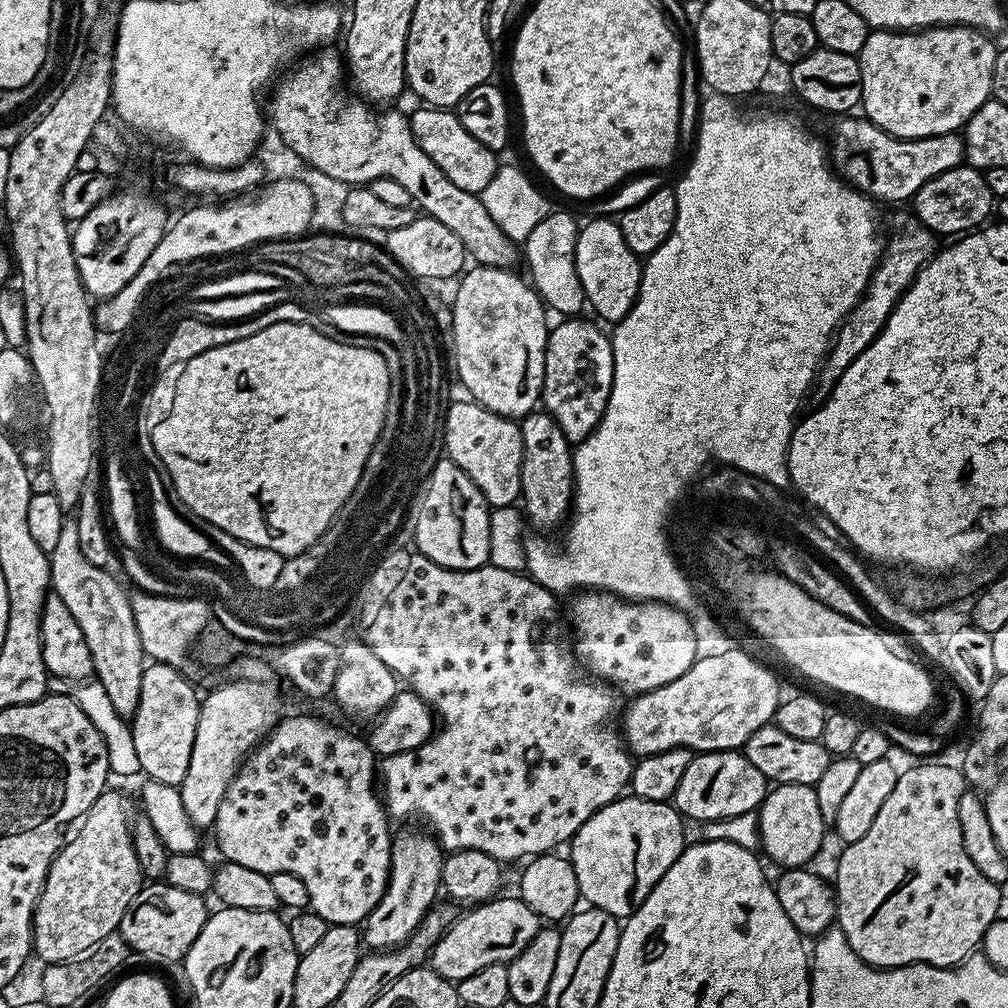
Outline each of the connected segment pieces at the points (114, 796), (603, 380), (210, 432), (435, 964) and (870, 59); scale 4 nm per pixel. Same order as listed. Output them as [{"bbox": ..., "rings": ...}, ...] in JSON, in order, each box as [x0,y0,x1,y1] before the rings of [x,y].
[{"bbox":[32,790,142,964],"rings":[[[105,790],[90,806],[79,825],[80,833],[69,839],[57,852],[48,871],[42,894],[36,903],[36,913],[32,919],[32,946],[35,955],[41,956],[44,964],[57,964],[63,960],[74,960],[89,952],[106,934],[117,931],[130,906],[130,902],[140,893],[142,873],[132,844],[133,833],[128,832],[127,812],[132,804],[120,792]]]},{"bbox":[540,318,614,445],"rings":[[[564,318],[557,328],[553,327],[548,334],[548,341],[544,347],[546,362],[544,363],[544,377],[540,399],[543,411],[558,422],[562,434],[566,434],[569,445],[580,444],[598,426],[602,414],[608,405],[610,390],[614,382],[614,354],[612,342],[607,331],[599,328],[599,323],[591,324],[585,318]]]},{"bbox":[153,324,390,557],"rings":[[[276,324],[266,326],[264,332],[250,334],[250,338],[241,338],[238,342],[226,342],[226,346],[214,346],[214,350],[206,350],[192,359],[190,364],[179,365],[183,380],[178,390],[178,406],[173,408],[170,422],[156,428],[153,446],[162,458],[162,463],[172,479],[174,490],[178,490],[178,498],[198,514],[198,518],[206,518],[206,522],[214,522],[218,530],[246,542],[250,546],[266,546],[266,550],[274,550],[274,554],[284,557],[301,555],[310,546],[318,542],[325,530],[336,517],[340,516],[340,508],[352,494],[362,477],[366,458],[374,449],[378,430],[384,425],[385,403],[390,394],[390,374],[384,372],[382,358],[374,350],[350,348],[342,342],[328,340],[326,334],[313,332],[308,324]]]},{"bbox":[430,895,542,982],"rings":[[[515,895],[485,900],[467,909],[465,916],[451,921],[440,936],[440,941],[432,947],[430,967],[442,978],[453,982],[470,978],[470,974],[482,970],[482,966],[491,964],[508,964],[540,932],[542,921],[526,902]]]},{"bbox":[859,24,997,140],"rings":[[[942,24],[939,28],[922,28],[919,30],[872,30],[866,38],[866,46],[862,46],[859,54],[860,69],[862,70],[862,98],[860,104],[864,108],[863,115],[886,130],[892,136],[903,140],[914,138],[930,138],[941,136],[947,132],[959,133],[968,119],[992,96],[992,75],[994,74],[994,62],[996,61],[997,45],[992,45],[993,37],[989,33],[978,28],[967,28],[965,24]]]}]

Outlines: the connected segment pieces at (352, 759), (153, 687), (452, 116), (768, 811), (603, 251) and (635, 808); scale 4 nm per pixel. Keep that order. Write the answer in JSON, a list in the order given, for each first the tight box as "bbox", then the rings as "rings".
[{"bbox":[214,716,393,926],"rings":[[[292,716],[281,719],[280,723],[268,733],[266,739],[257,744],[248,754],[248,759],[241,764],[236,777],[230,782],[226,794],[222,794],[222,802],[218,805],[218,814],[214,825],[216,844],[220,847],[223,859],[229,864],[247,866],[249,870],[258,870],[267,876],[274,874],[294,874],[306,886],[308,908],[322,918],[326,918],[329,926],[334,924],[359,925],[368,919],[368,915],[378,906],[382,894],[388,885],[390,874],[390,850],[392,849],[393,829],[388,829],[390,817],[384,807],[381,793],[378,791],[378,760],[369,746],[367,739],[351,736],[316,716]]]},{"bbox":[130,663,201,785],"rings":[[[149,663],[144,669],[142,694],[136,712],[130,718],[134,750],[138,753],[140,772],[147,779],[180,785],[190,766],[190,750],[194,750],[194,734],[198,734],[201,697],[184,677],[181,669],[169,664]]]},{"bbox":[410,106,498,194],"rings":[[[420,106],[416,113],[411,113],[410,119],[412,133],[418,146],[422,146],[422,150],[426,150],[426,155],[432,159],[434,166],[438,166],[438,170],[442,170],[442,174],[446,174],[446,178],[450,178],[450,182],[454,182],[454,186],[477,194],[486,190],[490,178],[494,178],[498,167],[497,153],[482,146],[482,142],[478,142],[478,138],[474,138],[474,134],[470,134],[470,130],[466,130],[466,126],[462,126],[455,111],[447,108]]]},{"bbox":[758,784,826,869],"rings":[[[777,784],[764,798],[758,809],[758,827],[762,852],[781,869],[803,868],[820,852],[824,844],[826,822],[818,810],[818,794],[810,784]]]},{"bbox":[576,219,642,321],"rings":[[[615,219],[592,220],[581,227],[576,243],[576,265],[587,307],[593,308],[601,321],[621,320],[632,309],[640,289],[642,260],[626,246],[626,238],[622,238],[622,230]]]},{"bbox":[570,794,685,918],"rings":[[[625,794],[619,800],[602,806],[602,810],[593,814],[570,841],[570,859],[583,903],[617,918],[632,916],[634,910],[646,902],[650,890],[654,890],[662,874],[666,874],[666,870],[670,870],[670,866],[674,866],[684,852],[684,824],[685,817],[668,802],[650,802],[646,798]]]}]

